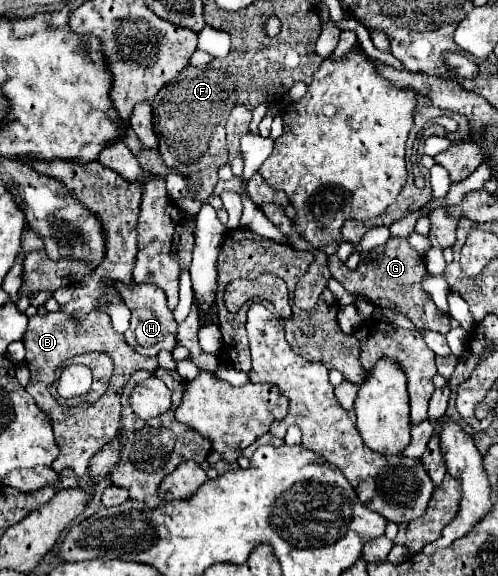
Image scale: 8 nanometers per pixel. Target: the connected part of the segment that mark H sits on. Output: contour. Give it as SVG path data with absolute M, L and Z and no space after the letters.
M115 282L115 286L121 290L121 296L125 298L125 304L131 310L131 326L125 332L127 344L143 356L157 356L157 352L161 352L161 350L171 352L179 340L177 340L177 322L173 320L173 314L167 308L165 292L153 284L121 286L121 282Z

